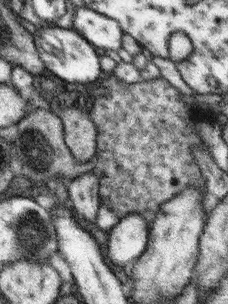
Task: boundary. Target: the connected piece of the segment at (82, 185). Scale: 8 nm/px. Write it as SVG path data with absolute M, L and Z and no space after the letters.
M87 171L67 183L70 201L78 215L94 222L101 204L100 177L94 171Z

